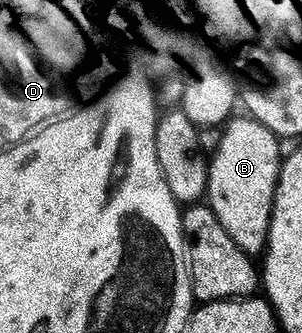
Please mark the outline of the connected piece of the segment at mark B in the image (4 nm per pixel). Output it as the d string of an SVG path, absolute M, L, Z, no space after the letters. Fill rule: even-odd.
M231 117L225 123L222 139L216 152L209 155L204 198L212 208L212 212L216 212L216 220L220 220L220 224L224 224L224 232L228 232L228 236L232 236L232 240L236 240L236 244L245 254L258 256L266 249L266 237L272 216L272 200L278 183L280 139L268 128L264 128L264 124L260 124L255 118L238 117Z

